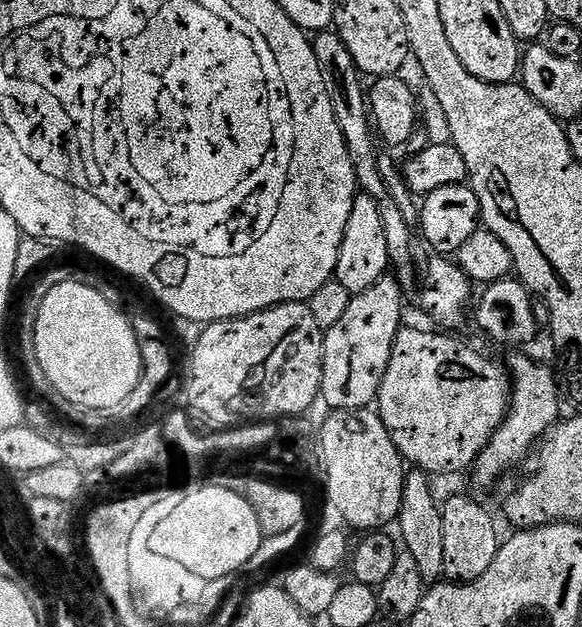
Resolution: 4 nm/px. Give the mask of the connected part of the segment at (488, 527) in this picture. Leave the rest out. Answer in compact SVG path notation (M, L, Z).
M459 492L454 498L442 503L440 516L444 549L442 577L460 584L480 578L493 564L501 545L501 537L495 531L495 522L490 512L481 503L466 496L466 493Z

